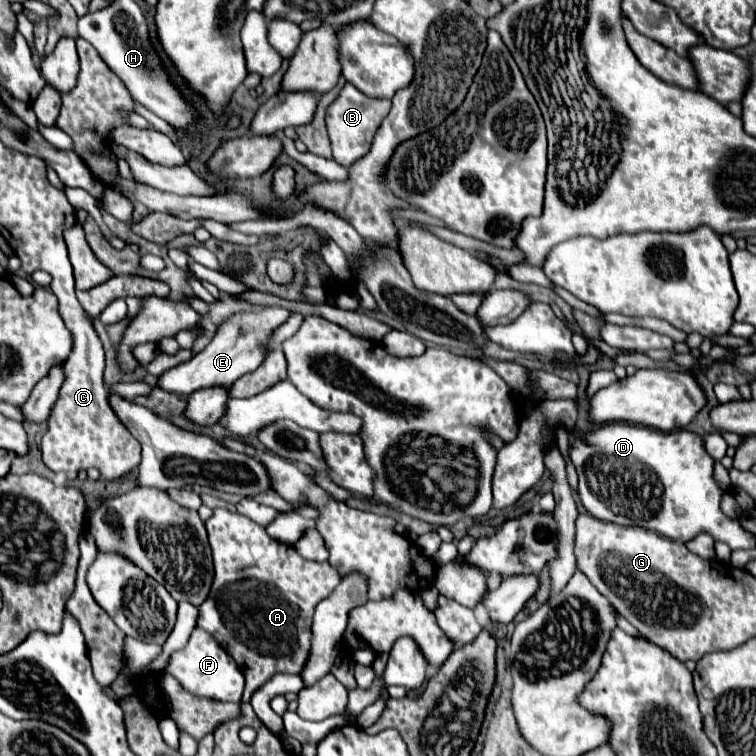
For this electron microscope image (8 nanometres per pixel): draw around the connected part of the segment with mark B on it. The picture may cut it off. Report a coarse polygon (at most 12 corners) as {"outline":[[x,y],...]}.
{"outline":[[346,83],[326,113],[334,161],[370,151],[390,101]]}

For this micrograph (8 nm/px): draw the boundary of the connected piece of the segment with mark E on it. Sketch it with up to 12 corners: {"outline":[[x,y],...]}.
{"outline":[[262,307],[230,315],[208,347],[160,377],[190,395],[232,385],[264,361],[290,313]]}

